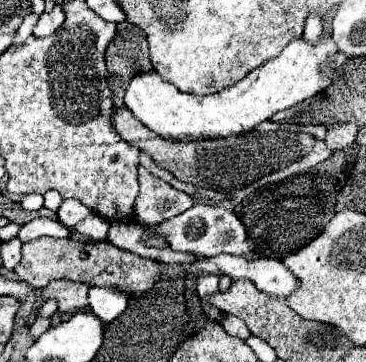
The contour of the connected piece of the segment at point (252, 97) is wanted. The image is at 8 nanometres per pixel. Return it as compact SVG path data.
M322 33L316 43L310 43L304 37L292 39L278 57L268 59L244 79L214 95L182 93L152 71L130 81L124 103L148 129L164 139L180 141L182 137L190 137L194 141L200 141L242 135L272 119L272 115L276 115L278 111L290 109L328 89L332 85L334 57L338 55L338 51L340 49L336 49L330 33Z

